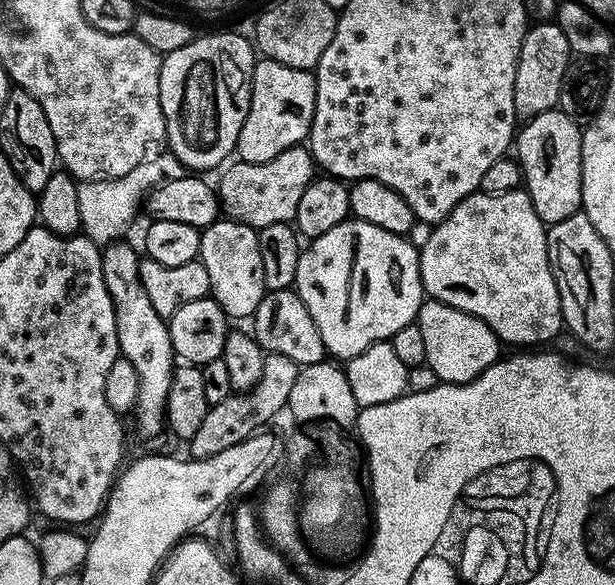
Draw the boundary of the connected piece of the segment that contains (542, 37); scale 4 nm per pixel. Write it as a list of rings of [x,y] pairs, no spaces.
[[[536,22],[522,38],[518,66],[514,74],[514,110],[517,117],[531,118],[551,112],[559,105],[562,74],[566,70],[573,50],[566,42],[566,34],[554,22]]]

